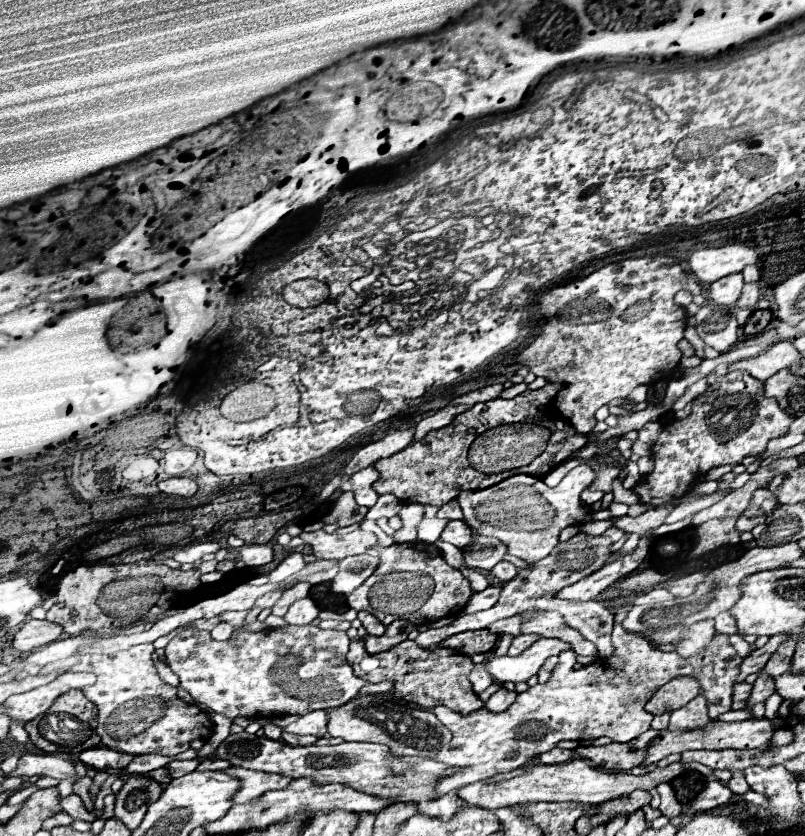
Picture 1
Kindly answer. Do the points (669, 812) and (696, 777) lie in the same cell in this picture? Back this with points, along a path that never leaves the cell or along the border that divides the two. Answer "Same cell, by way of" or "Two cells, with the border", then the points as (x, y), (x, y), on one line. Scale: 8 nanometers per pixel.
Two cells, with the border (670, 783), (673, 786), (677, 799), (681, 802), (681, 805), (685, 807)

